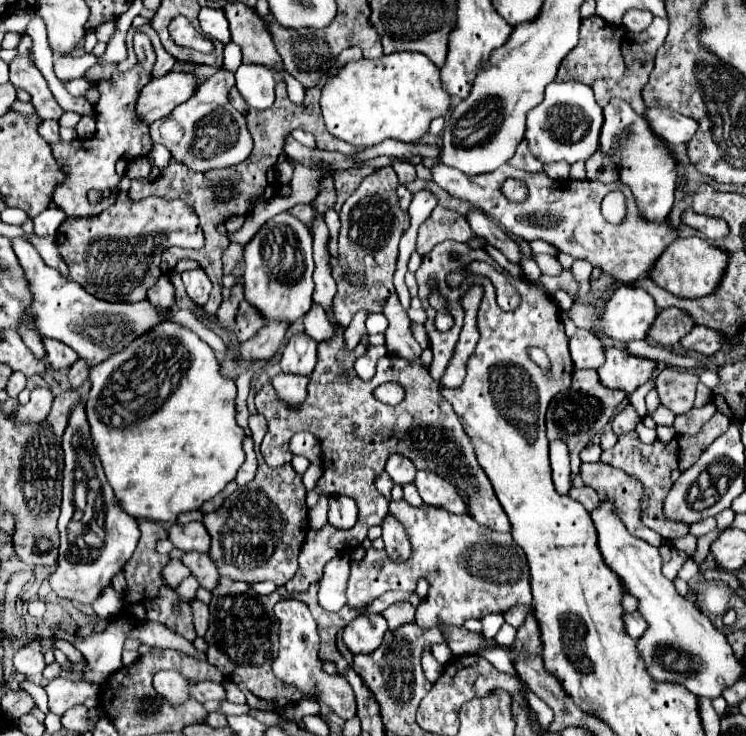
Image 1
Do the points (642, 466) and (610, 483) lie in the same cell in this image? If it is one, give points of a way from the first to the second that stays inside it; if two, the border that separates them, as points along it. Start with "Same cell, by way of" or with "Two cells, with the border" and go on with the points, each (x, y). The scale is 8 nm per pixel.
Two cells, with the border (600, 460), (603, 464), (609, 464), (613, 468), (625, 471), (631, 478), (641, 482), (641, 486), (643, 486), (643, 499), (640, 519), (647, 526)

